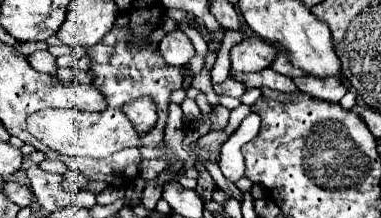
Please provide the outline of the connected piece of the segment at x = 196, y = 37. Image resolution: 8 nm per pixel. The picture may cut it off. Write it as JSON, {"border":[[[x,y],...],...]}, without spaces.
{"border":[[[185,23],[179,26],[179,29],[183,31],[187,37],[191,40],[195,47],[197,54],[202,57],[206,57],[208,51],[207,41],[204,39],[202,34],[198,31],[197,27],[190,23]]]}

